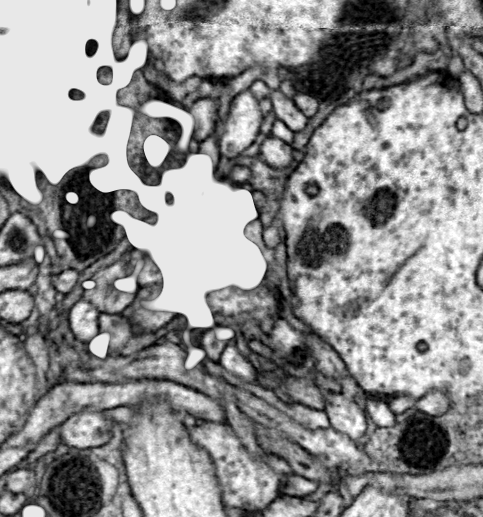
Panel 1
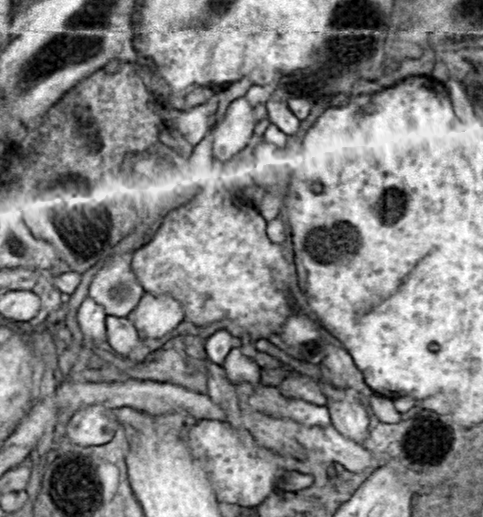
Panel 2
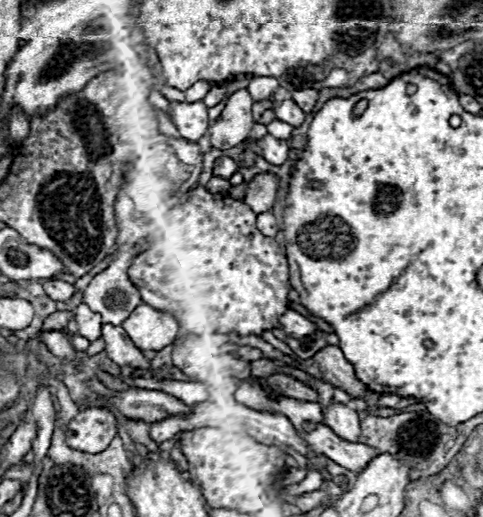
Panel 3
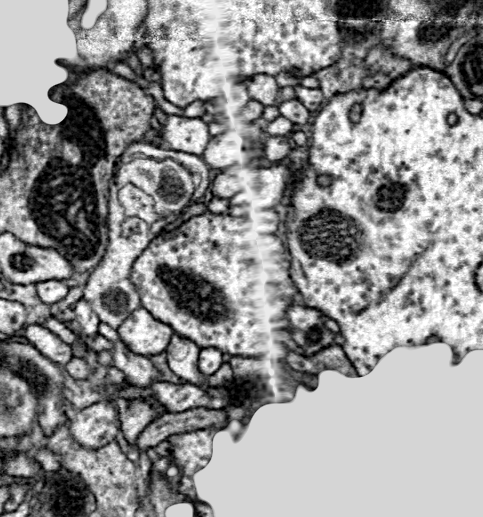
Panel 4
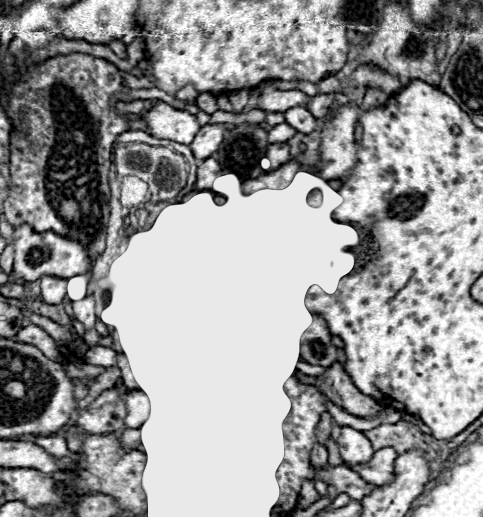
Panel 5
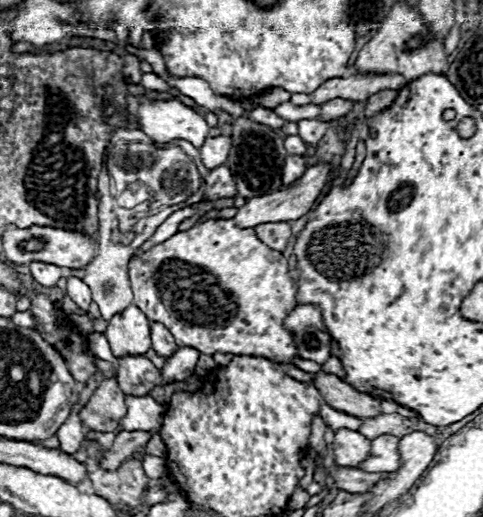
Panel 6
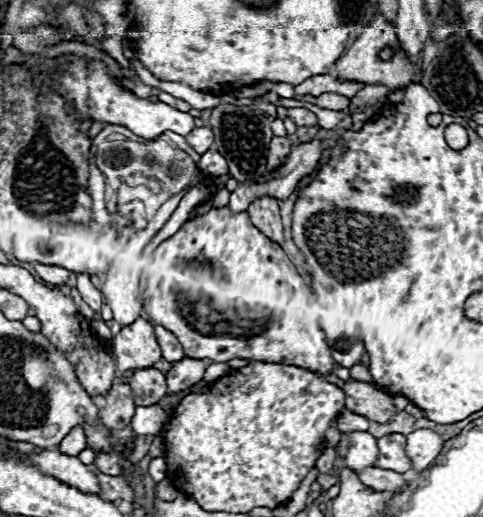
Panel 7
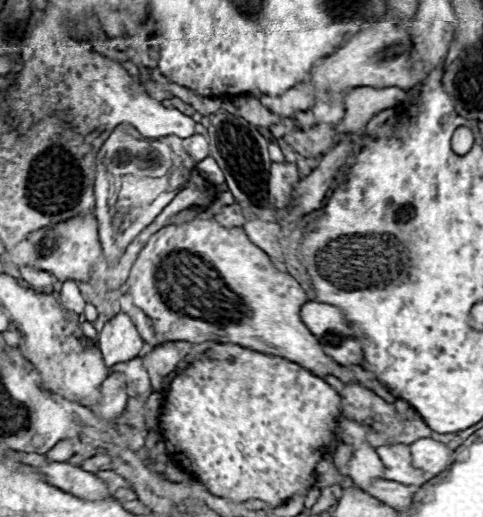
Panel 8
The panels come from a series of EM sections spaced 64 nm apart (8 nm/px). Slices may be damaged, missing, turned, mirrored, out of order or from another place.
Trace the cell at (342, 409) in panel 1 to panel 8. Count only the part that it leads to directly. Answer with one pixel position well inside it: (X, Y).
(366, 467)

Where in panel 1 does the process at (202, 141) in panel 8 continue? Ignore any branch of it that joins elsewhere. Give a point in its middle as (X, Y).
(245, 119)

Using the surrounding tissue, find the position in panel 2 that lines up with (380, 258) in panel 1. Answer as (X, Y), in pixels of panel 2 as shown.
(391, 257)

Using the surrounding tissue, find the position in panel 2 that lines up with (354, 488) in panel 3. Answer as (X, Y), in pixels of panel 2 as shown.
(362, 494)

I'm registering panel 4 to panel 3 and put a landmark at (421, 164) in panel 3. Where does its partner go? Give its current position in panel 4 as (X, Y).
(422, 161)

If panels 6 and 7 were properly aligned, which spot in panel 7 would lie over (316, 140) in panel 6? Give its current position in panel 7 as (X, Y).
(301, 126)

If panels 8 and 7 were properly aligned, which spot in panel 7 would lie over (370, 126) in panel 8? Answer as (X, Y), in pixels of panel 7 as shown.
(368, 114)

